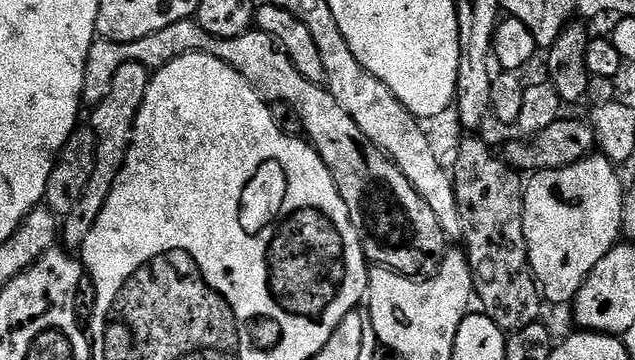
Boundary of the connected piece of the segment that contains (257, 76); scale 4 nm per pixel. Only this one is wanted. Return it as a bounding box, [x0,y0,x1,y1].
[81,19,447,279]

